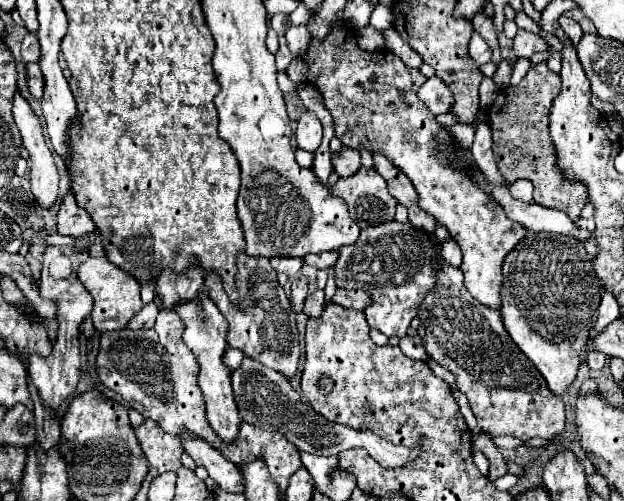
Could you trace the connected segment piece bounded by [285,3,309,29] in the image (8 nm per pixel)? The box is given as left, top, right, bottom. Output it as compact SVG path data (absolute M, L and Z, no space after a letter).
M299 3L299 7L287 15L287 23L285 23L285 29L289 27L295 27L295 25L303 25L309 21L309 11L303 7L303 3Z

